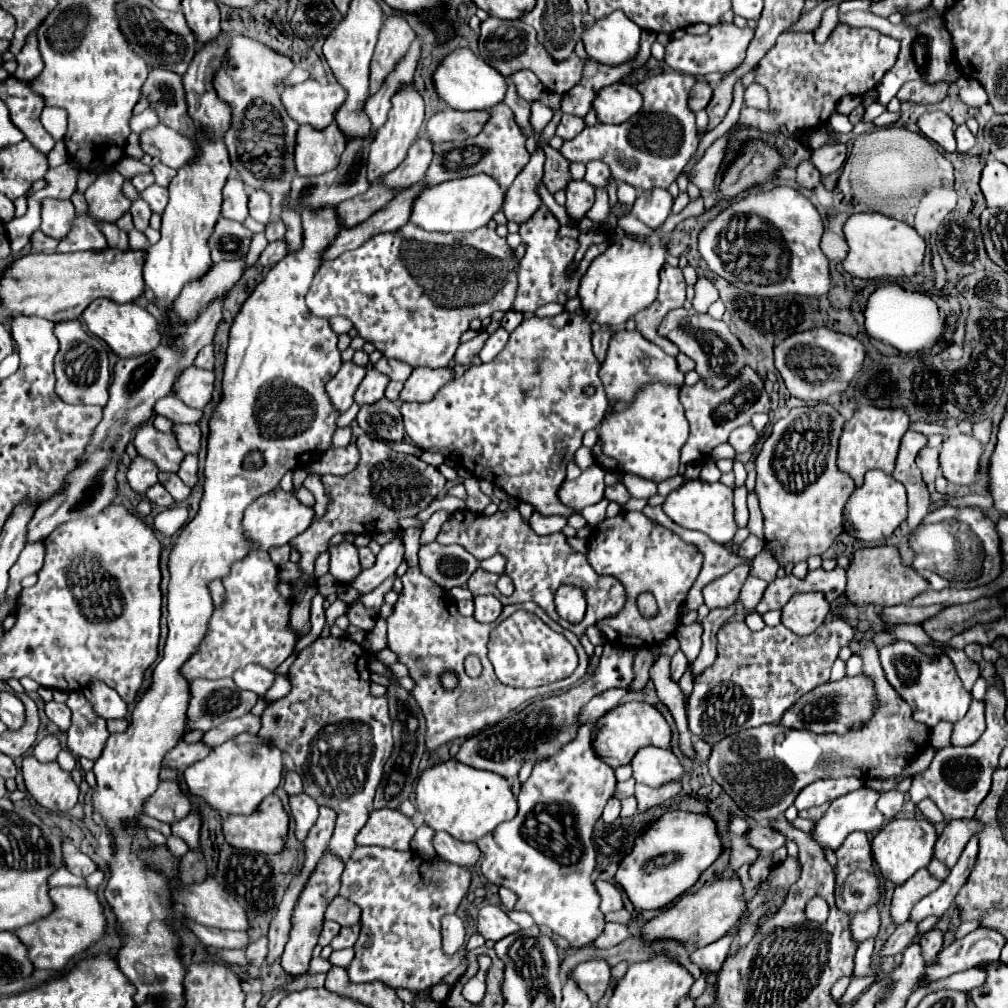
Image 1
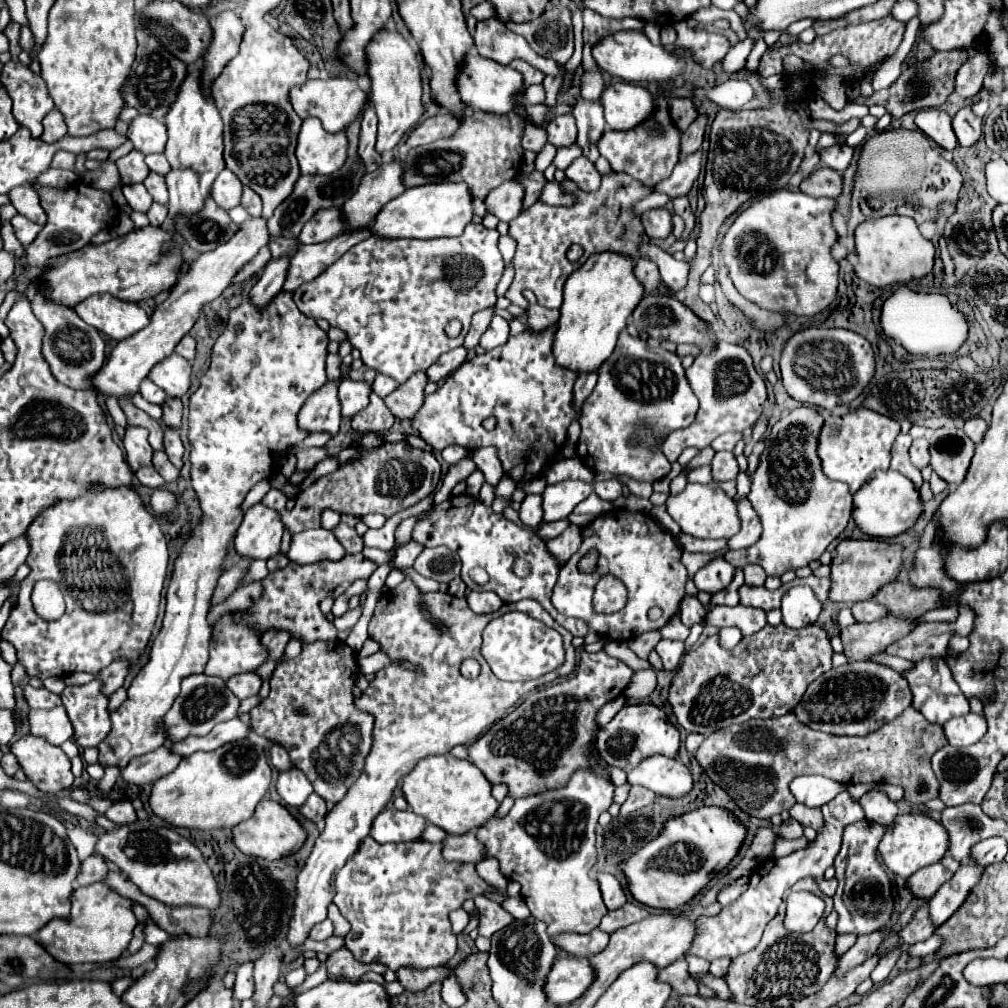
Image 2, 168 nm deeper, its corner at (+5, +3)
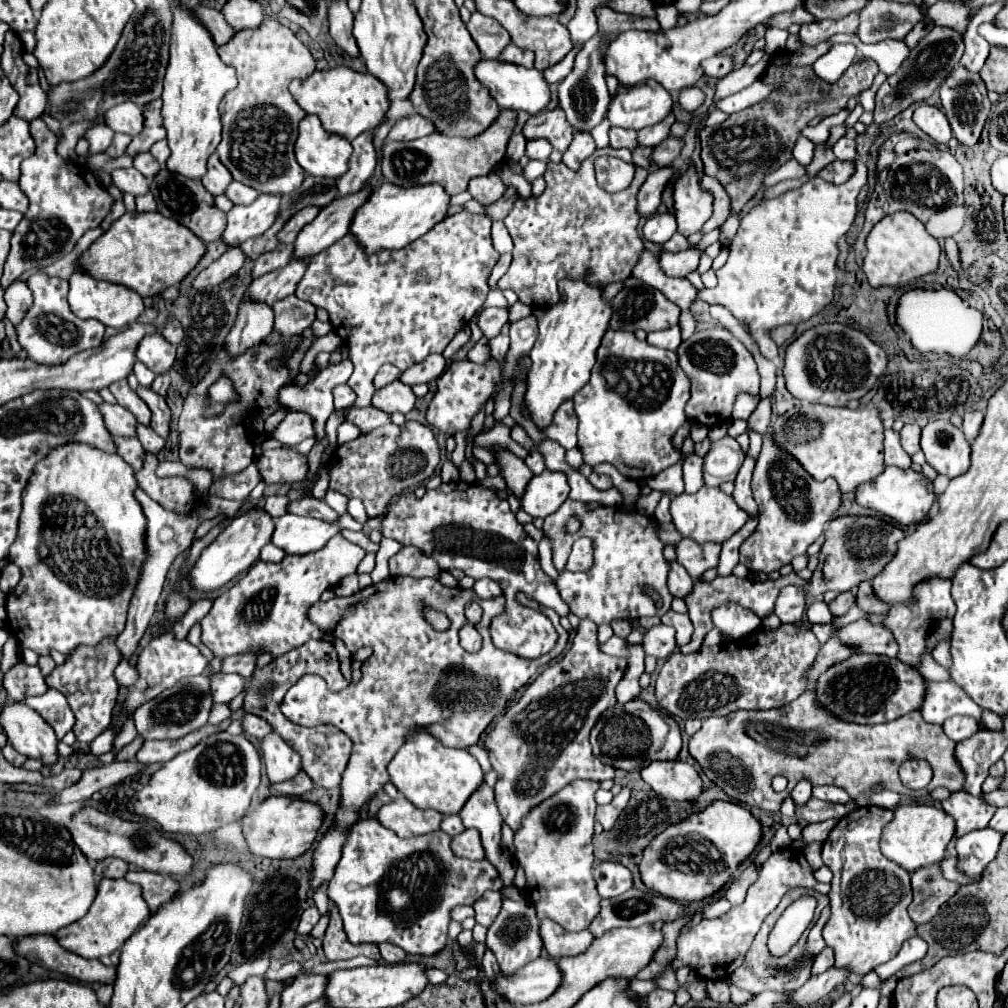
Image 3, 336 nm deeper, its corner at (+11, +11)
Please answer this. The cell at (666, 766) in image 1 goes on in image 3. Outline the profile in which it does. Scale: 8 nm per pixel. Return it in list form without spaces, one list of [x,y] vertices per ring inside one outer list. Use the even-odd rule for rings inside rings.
[[[651,761],[641,771],[641,779],[661,797],[671,801],[693,801],[703,791],[699,773],[685,761]]]

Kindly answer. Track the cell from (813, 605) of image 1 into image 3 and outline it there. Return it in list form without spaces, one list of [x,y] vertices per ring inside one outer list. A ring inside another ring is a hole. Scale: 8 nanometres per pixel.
[[[787,585],[775,601],[775,615],[781,623],[799,623],[805,613],[805,593],[801,587]]]

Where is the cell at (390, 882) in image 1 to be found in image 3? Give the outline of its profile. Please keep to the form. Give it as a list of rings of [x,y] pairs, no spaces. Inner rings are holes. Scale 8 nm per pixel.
[[[361,817],[349,831],[349,839],[343,847],[343,857],[337,863],[335,875],[329,883],[329,899],[337,905],[345,925],[345,933],[351,943],[393,943],[411,955],[431,957],[445,949],[449,909],[455,905],[473,905],[485,891],[501,891],[501,875],[487,861],[469,861],[453,855],[449,847],[449,835],[433,831],[415,835],[409,839],[397,837],[393,831],[381,827],[375,817]]]

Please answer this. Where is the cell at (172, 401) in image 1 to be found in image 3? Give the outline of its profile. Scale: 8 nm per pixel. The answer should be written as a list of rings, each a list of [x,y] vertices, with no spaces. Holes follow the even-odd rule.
[[[135,363],[135,377],[137,377],[137,381],[139,381],[139,385],[141,387],[151,387],[151,383],[153,383],[153,379],[155,379],[155,373],[153,371],[149,371],[143,363]]]

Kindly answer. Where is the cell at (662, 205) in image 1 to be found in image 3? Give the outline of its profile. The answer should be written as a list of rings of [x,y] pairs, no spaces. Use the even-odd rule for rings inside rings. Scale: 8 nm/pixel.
[[[655,213],[643,225],[643,237],[657,245],[663,245],[665,241],[669,241],[675,231],[677,231],[677,223],[673,213]]]

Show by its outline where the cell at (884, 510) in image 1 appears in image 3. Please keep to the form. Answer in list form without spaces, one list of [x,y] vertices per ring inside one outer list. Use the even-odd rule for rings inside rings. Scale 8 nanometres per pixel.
[[[885,467],[885,471],[871,483],[863,483],[857,487],[855,493],[855,501],[865,507],[865,509],[873,509],[885,517],[891,517],[895,523],[909,527],[909,525],[917,525],[931,509],[931,505],[935,503],[935,493],[933,493],[933,485],[923,475],[915,473],[913,469],[899,469],[899,467]]]

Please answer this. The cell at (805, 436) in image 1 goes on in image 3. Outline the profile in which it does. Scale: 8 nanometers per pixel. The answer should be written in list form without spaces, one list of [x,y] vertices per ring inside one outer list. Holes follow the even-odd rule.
[[[769,431],[763,435],[763,447],[753,471],[753,499],[759,505],[759,523],[739,549],[741,563],[749,571],[771,573],[791,563],[793,557],[807,553],[807,547],[817,541],[825,523],[829,523],[839,509],[841,491],[833,477],[825,481],[813,479],[793,455],[777,445]]]

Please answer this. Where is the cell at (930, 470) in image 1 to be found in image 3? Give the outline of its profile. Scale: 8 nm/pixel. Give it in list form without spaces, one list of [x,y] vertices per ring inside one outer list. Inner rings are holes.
[[[907,423],[901,429],[901,445],[909,455],[915,455],[921,447],[919,447],[919,437],[921,437],[921,427],[917,423]]]

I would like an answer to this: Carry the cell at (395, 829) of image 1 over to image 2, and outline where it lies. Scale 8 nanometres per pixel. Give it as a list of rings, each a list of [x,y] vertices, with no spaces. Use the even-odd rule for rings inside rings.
[[[385,809],[375,817],[369,835],[379,843],[415,841],[423,835],[425,823],[427,821],[419,815],[415,815],[413,811]]]

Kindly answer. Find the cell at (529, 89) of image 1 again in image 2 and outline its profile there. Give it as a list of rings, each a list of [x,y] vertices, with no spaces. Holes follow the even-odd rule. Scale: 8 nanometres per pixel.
[[[515,59],[515,61],[511,63],[511,67],[513,67],[515,71],[519,71],[519,73],[525,77],[525,85],[543,83],[543,79],[545,79],[545,75],[543,75],[539,69],[535,69],[533,65],[529,65],[529,63],[523,61],[523,59]]]

